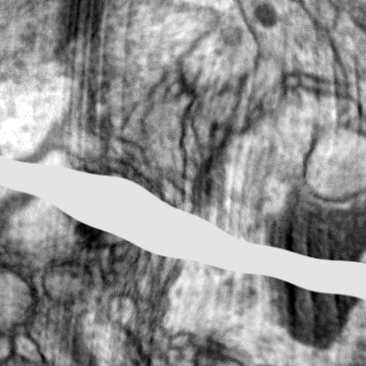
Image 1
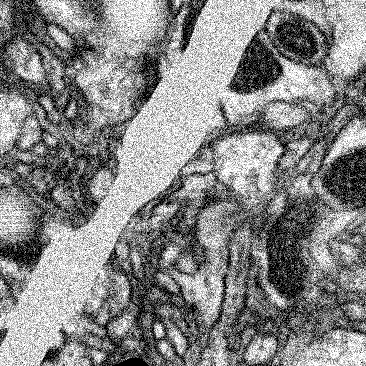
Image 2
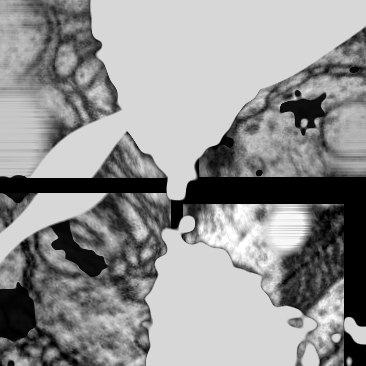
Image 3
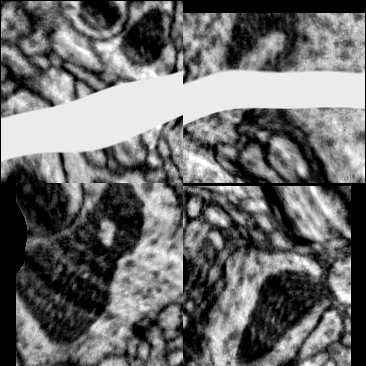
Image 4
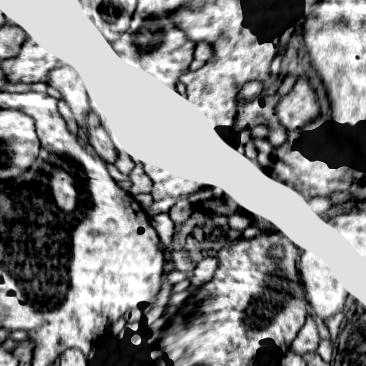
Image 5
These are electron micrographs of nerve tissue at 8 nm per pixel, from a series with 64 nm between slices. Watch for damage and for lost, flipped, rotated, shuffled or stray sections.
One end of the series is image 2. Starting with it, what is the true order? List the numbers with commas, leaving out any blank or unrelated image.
2, 4, 5, 1, 3

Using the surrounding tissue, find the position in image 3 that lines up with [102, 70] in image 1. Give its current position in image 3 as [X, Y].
[69, 22]

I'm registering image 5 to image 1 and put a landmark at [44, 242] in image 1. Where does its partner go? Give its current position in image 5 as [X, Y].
[306, 180]

